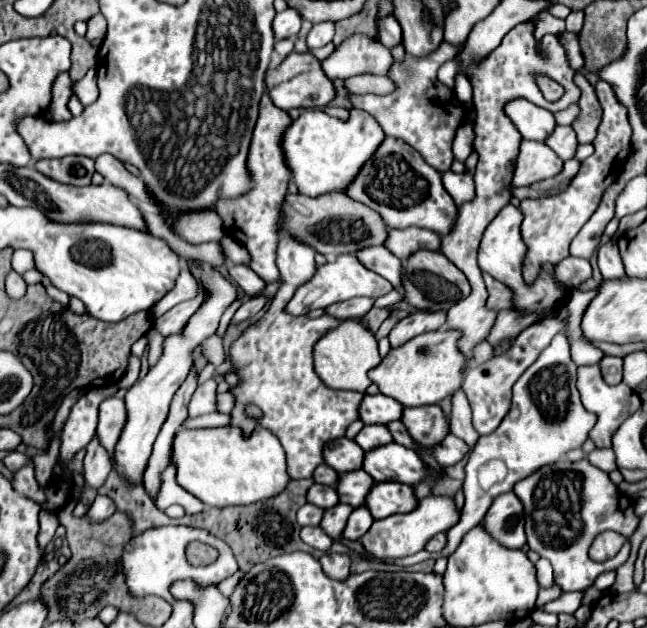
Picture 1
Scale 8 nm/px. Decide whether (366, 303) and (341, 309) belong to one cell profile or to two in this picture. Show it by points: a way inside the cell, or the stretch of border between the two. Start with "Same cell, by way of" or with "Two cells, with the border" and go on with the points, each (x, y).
Same cell, by way of (353, 310)

